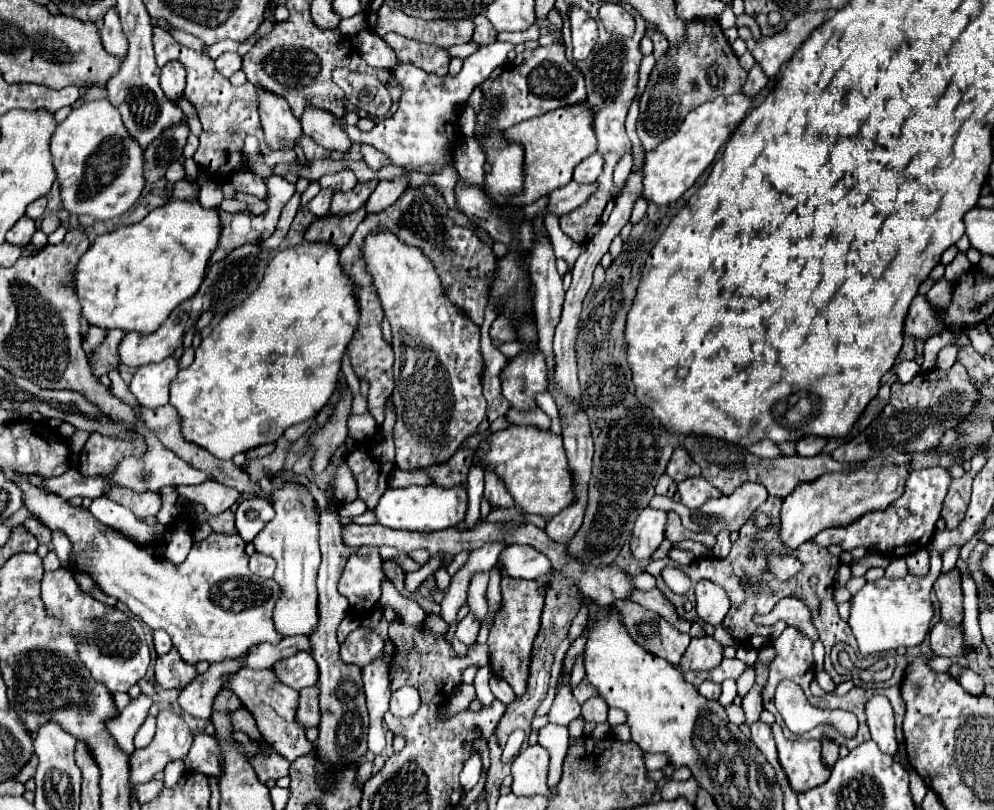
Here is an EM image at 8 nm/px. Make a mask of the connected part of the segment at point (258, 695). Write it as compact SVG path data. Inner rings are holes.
M243 668L225 684L225 688L233 690L241 698L245 708L253 714L253 718L257 722L257 728L261 730L265 742L277 754L281 754L283 758L293 762L295 758L299 758L299 756L307 754L307 750L311 750L311 742L305 738L303 726L299 726L299 722L295 718L295 710L299 706L299 692L295 692L293 688L279 682L275 678L273 670Z

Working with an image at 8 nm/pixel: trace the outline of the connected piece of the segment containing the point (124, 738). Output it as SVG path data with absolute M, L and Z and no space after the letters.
M139 694L139 698L131 700L127 704L127 708L123 712L119 712L117 718L107 721L107 730L111 732L111 736L117 740L119 748L125 754L133 754L135 752L133 736L137 734L139 726L147 718L149 708L151 708L151 698L145 696L145 694Z

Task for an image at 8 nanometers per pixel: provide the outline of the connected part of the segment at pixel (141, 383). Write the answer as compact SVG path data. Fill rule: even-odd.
M173 356L159 364L141 366L135 372L129 388L141 406L159 408L169 402L169 384L177 376L177 372L179 372L179 360Z

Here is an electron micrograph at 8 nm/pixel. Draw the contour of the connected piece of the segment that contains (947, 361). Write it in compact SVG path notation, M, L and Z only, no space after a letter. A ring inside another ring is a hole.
M954 343L943 348L937 357L936 367L942 370L949 370L956 362L958 348Z

